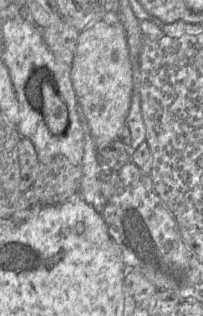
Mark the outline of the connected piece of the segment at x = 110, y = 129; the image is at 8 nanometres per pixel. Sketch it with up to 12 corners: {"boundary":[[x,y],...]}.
{"boundary":[[121,21],[80,32],[71,80],[96,148],[118,138],[133,72]]}

